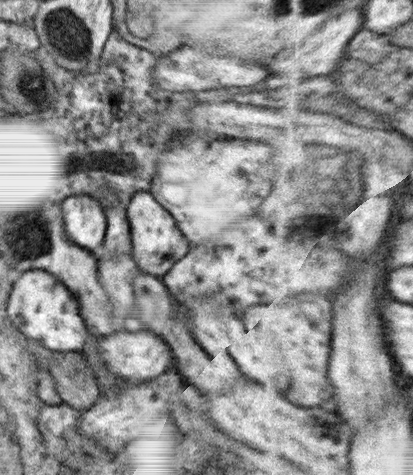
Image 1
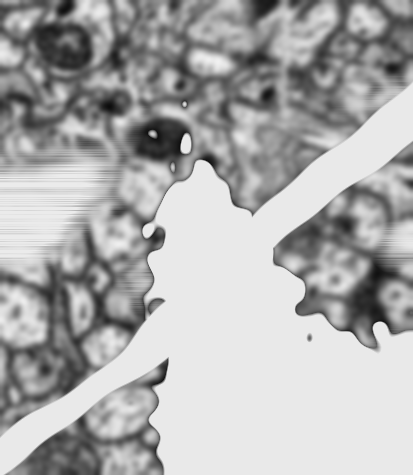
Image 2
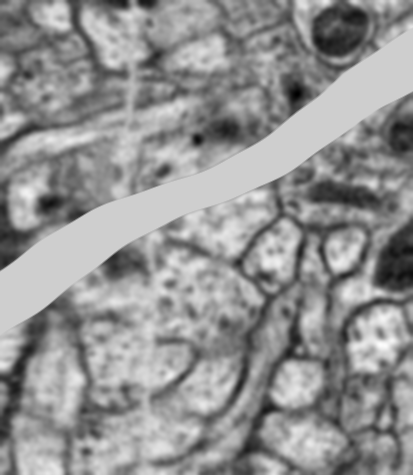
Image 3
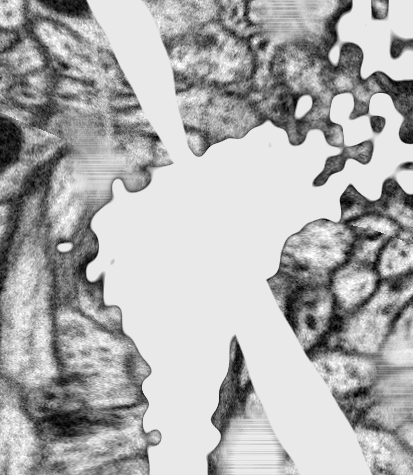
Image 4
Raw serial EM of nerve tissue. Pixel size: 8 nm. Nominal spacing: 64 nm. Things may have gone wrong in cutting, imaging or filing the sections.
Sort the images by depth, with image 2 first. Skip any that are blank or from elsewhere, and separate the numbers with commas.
2, 3, 1, 4

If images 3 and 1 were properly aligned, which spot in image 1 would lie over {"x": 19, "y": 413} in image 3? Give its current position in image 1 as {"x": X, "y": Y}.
{"x": 398, "y": 424}

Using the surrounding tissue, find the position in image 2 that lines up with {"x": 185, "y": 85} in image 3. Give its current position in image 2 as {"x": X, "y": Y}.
{"x": 228, "y": 88}

